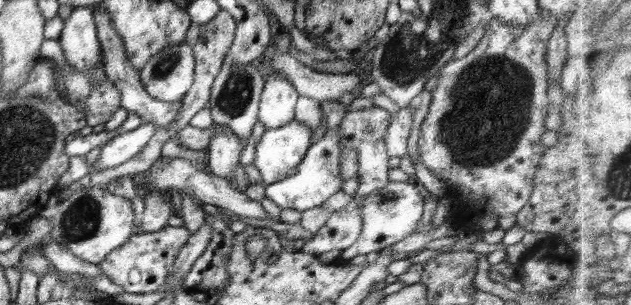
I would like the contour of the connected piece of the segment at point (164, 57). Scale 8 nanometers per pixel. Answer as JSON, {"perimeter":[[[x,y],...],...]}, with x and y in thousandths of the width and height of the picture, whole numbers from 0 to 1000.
{"perimeter":[[[301,144],[263,157],[220,230],[228,295],[247,328],[279,334],[307,269],[309,187]]]}

